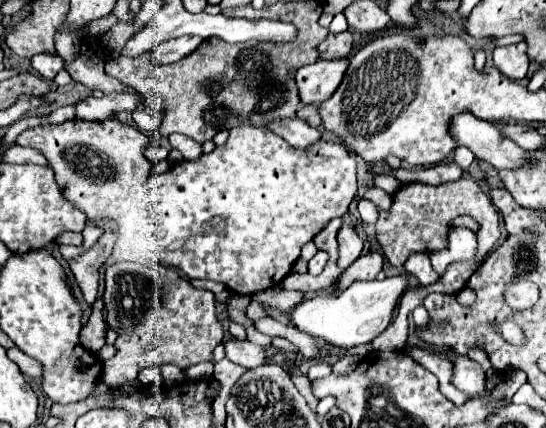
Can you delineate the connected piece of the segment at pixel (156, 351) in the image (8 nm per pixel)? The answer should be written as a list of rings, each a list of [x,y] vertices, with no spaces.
[[[118,262],[118,264],[108,266],[106,268],[106,290],[104,290],[102,302],[104,302],[106,326],[110,330],[118,332],[118,338],[114,342],[118,352],[102,364],[100,380],[106,382],[110,388],[136,380],[138,372],[148,366],[174,364],[182,372],[186,372],[190,366],[194,366],[202,360],[212,360],[212,350],[224,338],[222,324],[216,318],[214,294],[210,290],[194,288],[184,276],[178,274],[176,268],[170,268],[164,264],[142,266],[136,262]]]

